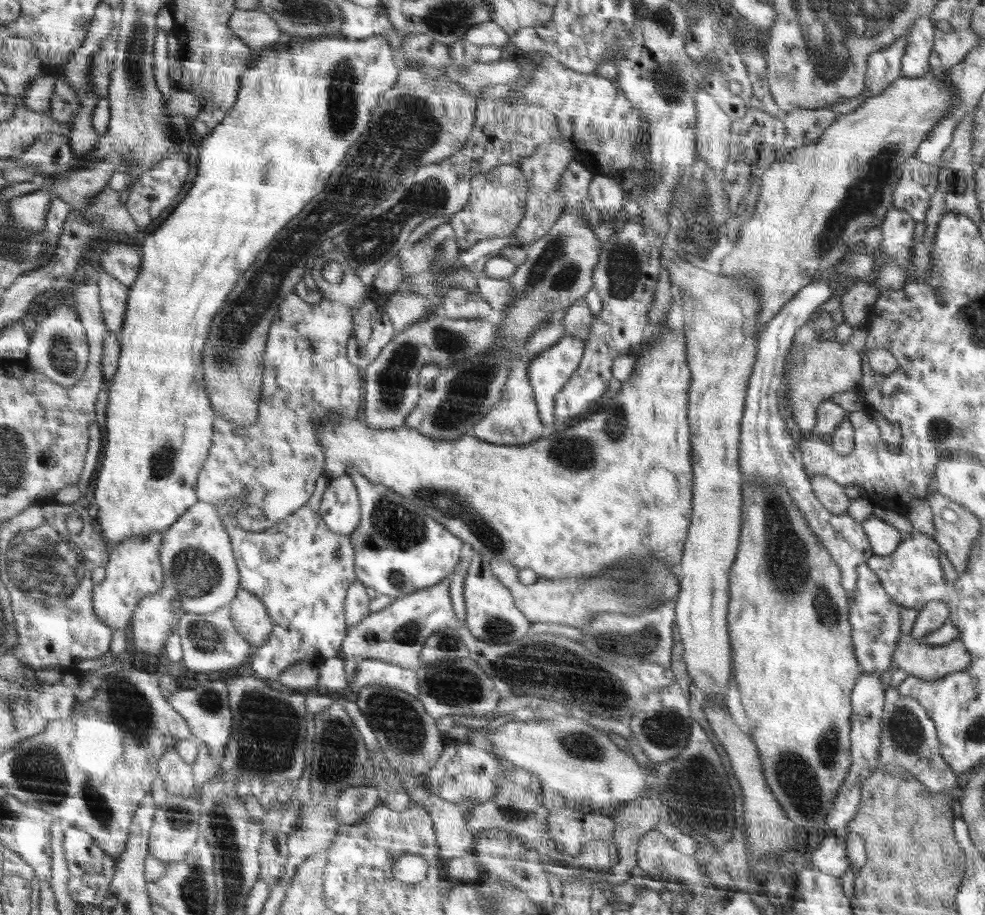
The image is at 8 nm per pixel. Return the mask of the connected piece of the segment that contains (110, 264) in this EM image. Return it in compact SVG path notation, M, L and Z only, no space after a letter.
M117 240L116 244L110 243L109 247L101 252L102 269L120 283L131 287L139 273L142 256L139 249L130 248L130 244Z

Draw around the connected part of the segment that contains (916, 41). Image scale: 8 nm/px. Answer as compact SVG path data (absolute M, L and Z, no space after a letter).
M928 17L914 21L907 35L907 47L901 58L901 77L918 78L928 74L930 53L933 50L934 25Z

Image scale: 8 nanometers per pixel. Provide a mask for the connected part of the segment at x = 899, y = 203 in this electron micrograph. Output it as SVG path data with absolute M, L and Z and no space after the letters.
M913 154L900 170L893 190L893 206L906 211L915 222L924 222L930 199L939 186L938 162L920 162Z

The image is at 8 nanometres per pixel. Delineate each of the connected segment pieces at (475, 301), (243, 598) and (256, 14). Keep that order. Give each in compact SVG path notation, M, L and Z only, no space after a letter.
M453 288L442 297L442 313L451 319L484 319L491 309L482 297L463 288Z
M240 589L228 607L237 631L250 644L257 648L269 640L273 632L273 619L261 597L252 591Z
M259 10L235 11L229 29L254 52L277 47L286 40L274 20Z

